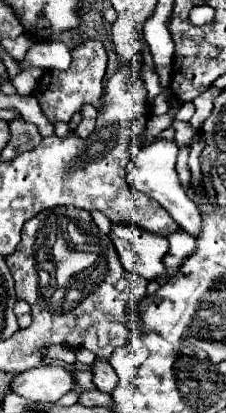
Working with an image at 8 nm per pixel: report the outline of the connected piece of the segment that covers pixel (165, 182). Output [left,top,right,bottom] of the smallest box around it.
[128,138,202,238]

